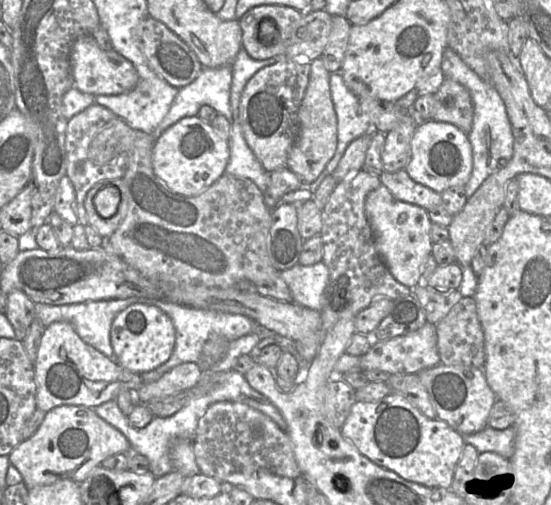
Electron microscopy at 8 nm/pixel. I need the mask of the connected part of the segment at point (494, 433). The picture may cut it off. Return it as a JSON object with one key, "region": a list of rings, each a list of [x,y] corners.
{"region":[[[486,427],[478,433],[462,435],[462,437],[465,443],[475,447],[479,454],[494,452],[506,459],[510,459],[514,454],[515,430],[513,427],[504,430]]]}

